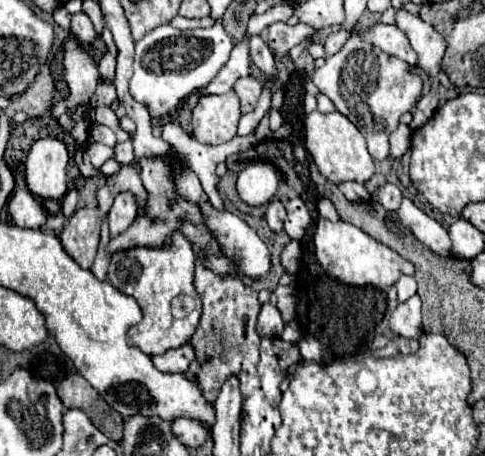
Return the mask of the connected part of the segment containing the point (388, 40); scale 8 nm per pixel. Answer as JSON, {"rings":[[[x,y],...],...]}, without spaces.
{"rings":[[[379,23],[379,25],[375,25],[373,29],[363,31],[363,33],[359,33],[359,35],[361,35],[363,39],[371,41],[373,45],[381,47],[381,49],[387,51],[389,55],[395,55],[395,57],[399,57],[401,61],[409,63],[411,67],[417,67],[417,65],[419,65],[419,57],[417,57],[417,53],[411,49],[409,39],[407,39],[405,33],[399,31],[395,25]]]}

